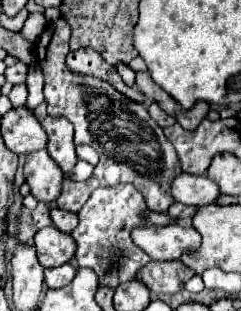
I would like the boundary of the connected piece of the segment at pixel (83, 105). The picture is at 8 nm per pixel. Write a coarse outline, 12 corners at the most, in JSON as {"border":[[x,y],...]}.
{"border":[[68,22],[36,40],[48,116],[100,156],[56,204],[130,182],[154,212],[174,202],[174,146],[140,102],[66,66]]}

